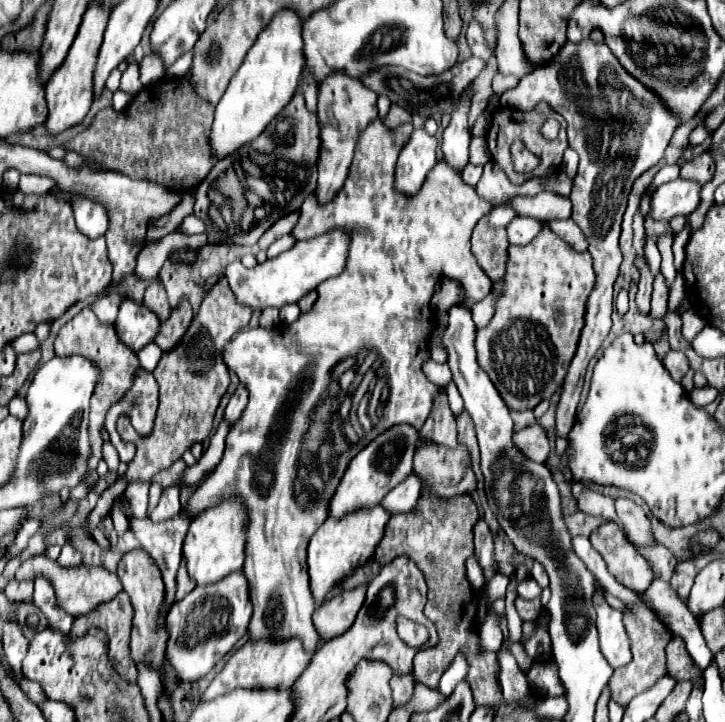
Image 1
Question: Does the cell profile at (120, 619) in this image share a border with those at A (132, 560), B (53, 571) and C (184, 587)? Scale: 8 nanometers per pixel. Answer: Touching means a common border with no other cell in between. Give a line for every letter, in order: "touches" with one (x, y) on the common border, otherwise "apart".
A: touches (130, 626)
B: touches (99, 604)
C: apart

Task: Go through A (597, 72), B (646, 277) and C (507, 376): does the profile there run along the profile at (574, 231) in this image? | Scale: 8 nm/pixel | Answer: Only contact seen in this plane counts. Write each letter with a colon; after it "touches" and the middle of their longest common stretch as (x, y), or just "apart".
A: touches (582, 231)
B: apart
C: touches (564, 240)

